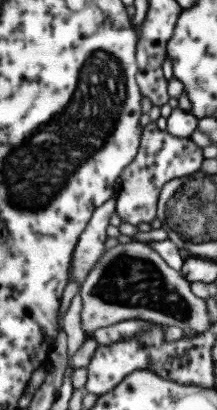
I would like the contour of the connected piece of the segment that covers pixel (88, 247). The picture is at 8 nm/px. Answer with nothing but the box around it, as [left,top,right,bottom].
[69,196,116,284]

